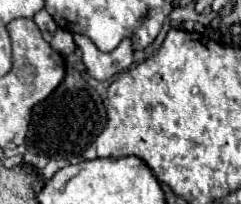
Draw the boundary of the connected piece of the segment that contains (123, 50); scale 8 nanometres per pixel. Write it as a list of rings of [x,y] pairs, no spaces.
[[[74,35],[76,45],[82,49],[82,63],[86,65],[86,71],[90,77],[102,81],[118,75],[120,71],[128,69],[132,65],[132,41],[124,39],[116,49],[110,53],[100,51],[88,37]]]

